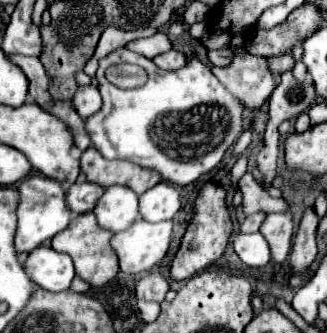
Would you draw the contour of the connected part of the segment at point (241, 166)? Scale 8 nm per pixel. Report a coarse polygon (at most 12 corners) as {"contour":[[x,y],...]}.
{"contour":[[239,157],[231,175],[233,175],[233,189],[237,187],[237,181],[247,171],[247,157]]}

